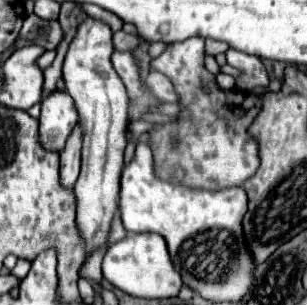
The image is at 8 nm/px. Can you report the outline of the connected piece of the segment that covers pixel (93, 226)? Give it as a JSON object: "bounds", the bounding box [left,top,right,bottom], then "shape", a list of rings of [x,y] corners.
{"bounds":[64,19,128,251],"shape":[[[86,19],[78,27],[78,35],[68,49],[64,59],[64,81],[66,93],[76,103],[80,125],[84,127],[82,145],[82,171],[74,185],[78,201],[78,227],[82,239],[86,241],[86,251],[94,251],[106,243],[110,233],[110,223],[118,211],[120,193],[120,171],[122,155],[126,147],[126,123],[128,123],[128,93],[120,75],[112,67],[112,31],[106,23],[98,19]]]}

